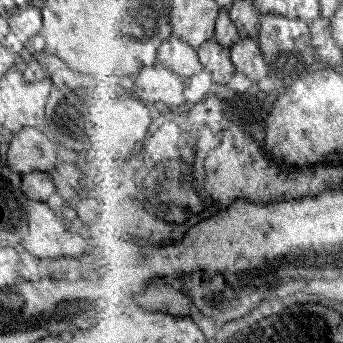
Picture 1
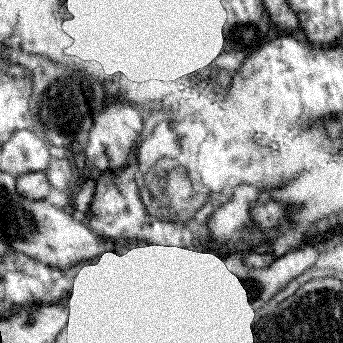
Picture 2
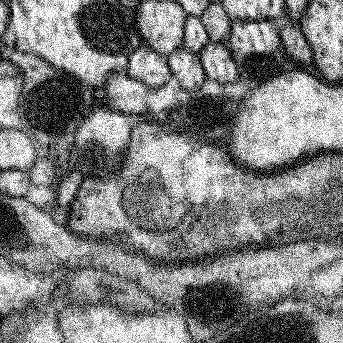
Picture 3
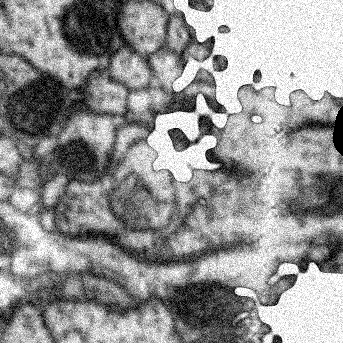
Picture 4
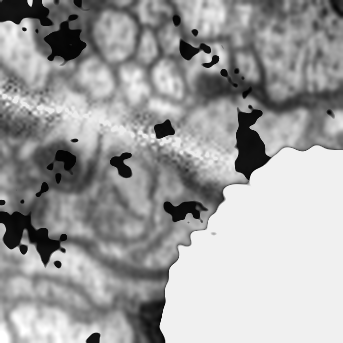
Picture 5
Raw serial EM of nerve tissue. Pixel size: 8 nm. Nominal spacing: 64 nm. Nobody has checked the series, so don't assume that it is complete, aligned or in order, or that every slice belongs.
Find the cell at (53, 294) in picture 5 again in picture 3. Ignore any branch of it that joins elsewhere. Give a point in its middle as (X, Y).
(122, 293)

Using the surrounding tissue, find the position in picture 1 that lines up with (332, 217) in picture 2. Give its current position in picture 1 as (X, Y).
(326, 242)

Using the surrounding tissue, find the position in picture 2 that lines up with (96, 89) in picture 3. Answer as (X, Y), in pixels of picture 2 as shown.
(107, 82)

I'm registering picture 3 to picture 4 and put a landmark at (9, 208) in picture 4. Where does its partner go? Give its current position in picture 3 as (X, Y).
(23, 204)

